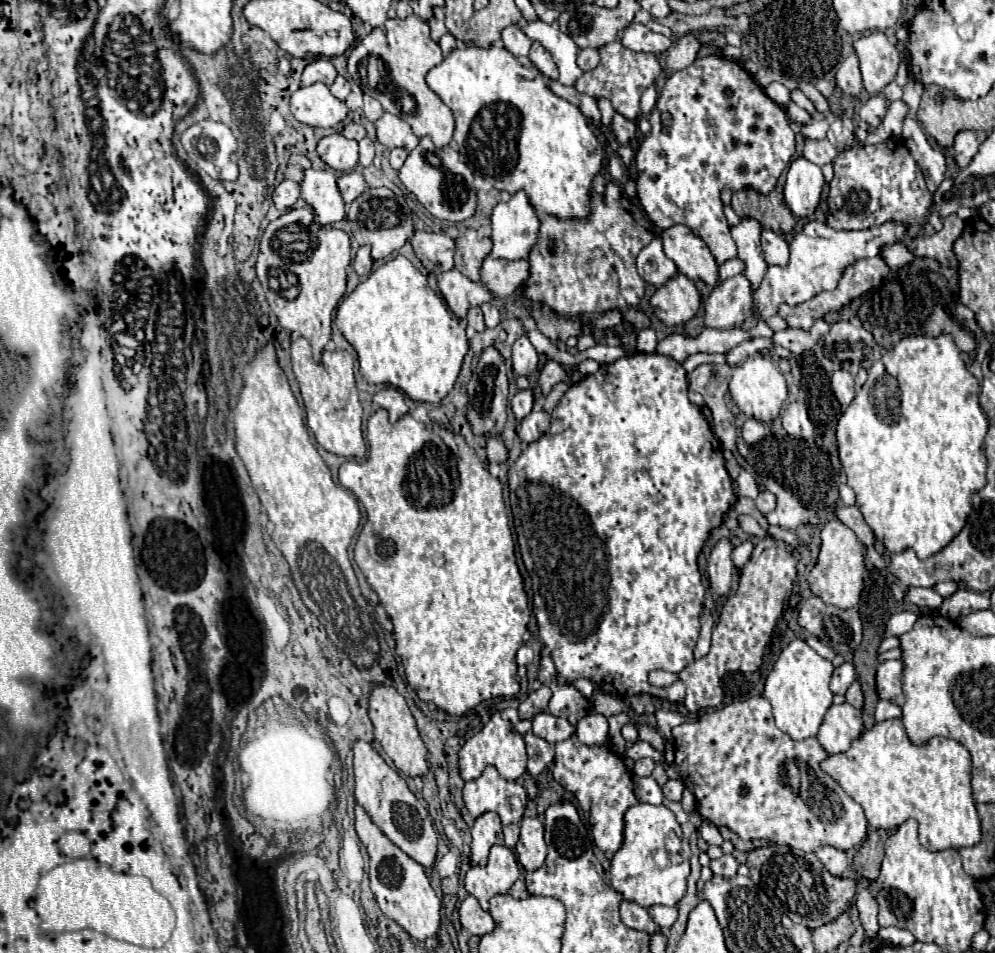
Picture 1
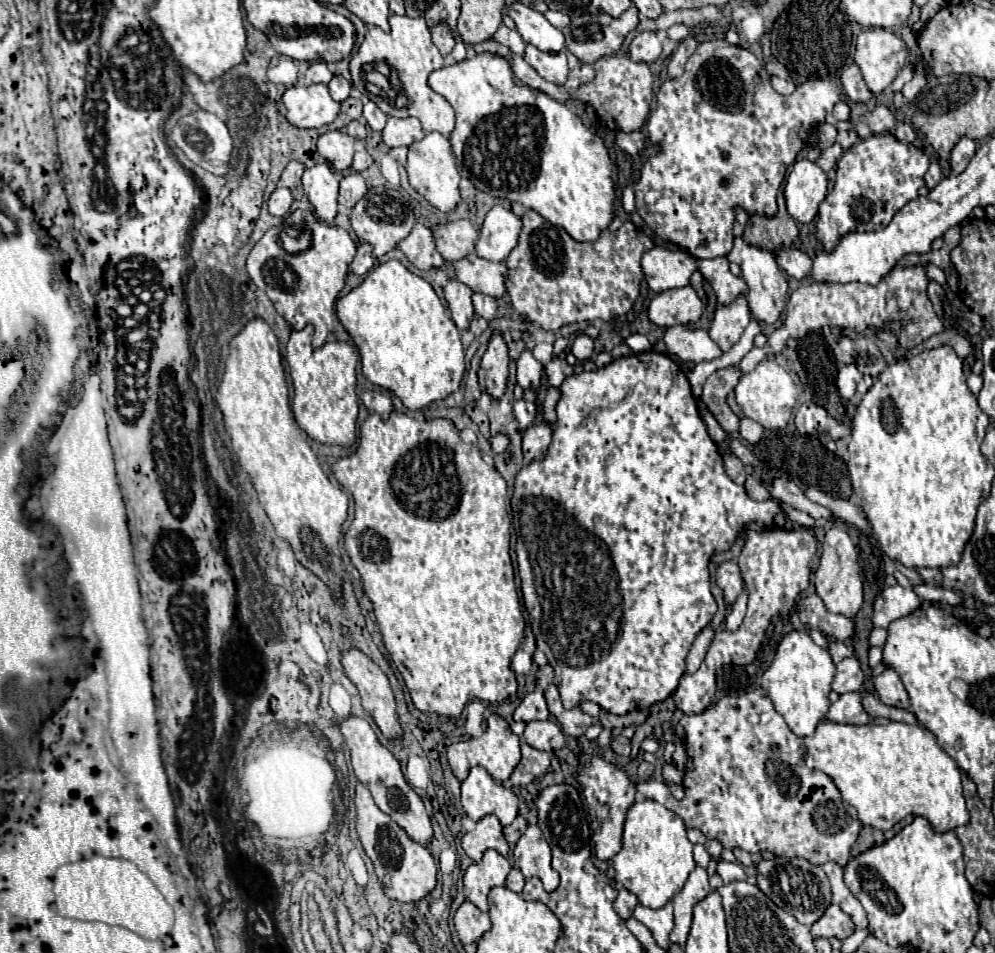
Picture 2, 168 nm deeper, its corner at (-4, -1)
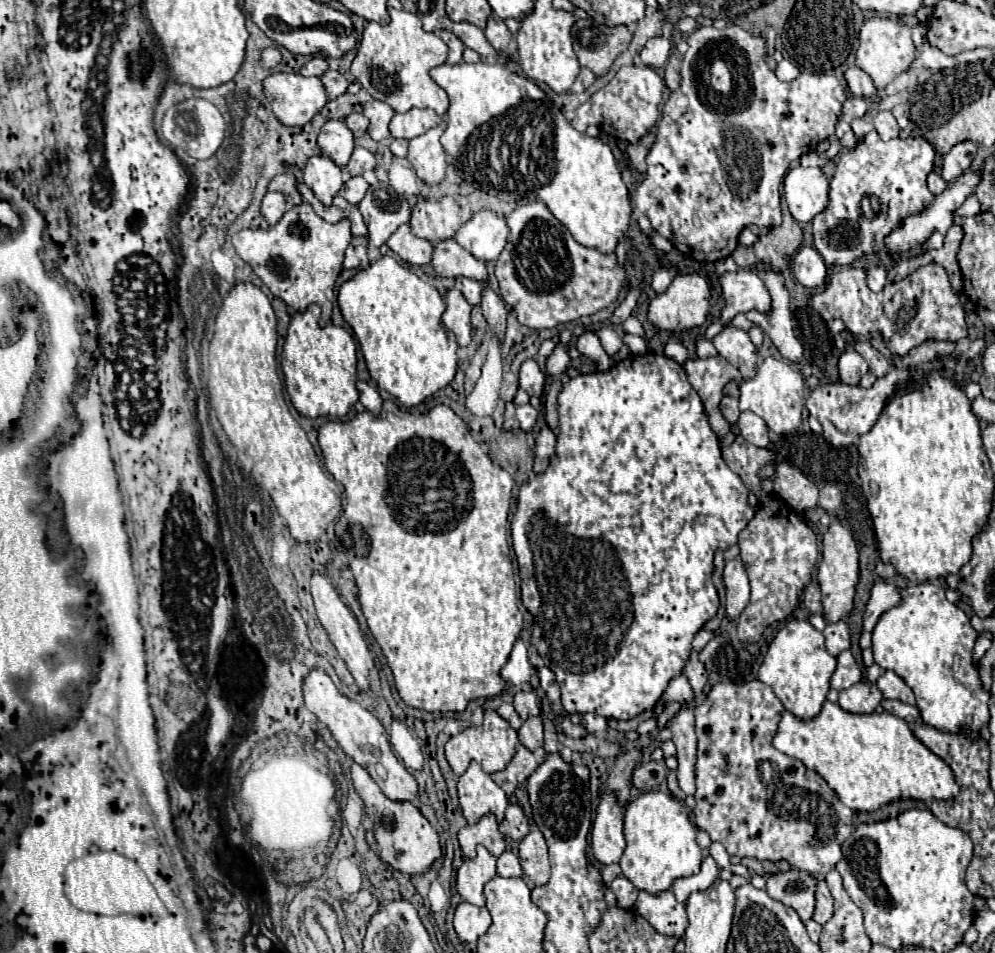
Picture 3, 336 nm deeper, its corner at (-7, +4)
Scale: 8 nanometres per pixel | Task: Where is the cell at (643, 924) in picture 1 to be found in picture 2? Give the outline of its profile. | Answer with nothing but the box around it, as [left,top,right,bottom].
[614,888,638,920]

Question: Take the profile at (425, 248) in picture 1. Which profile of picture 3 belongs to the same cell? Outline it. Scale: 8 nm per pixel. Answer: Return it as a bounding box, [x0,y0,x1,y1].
[387,225,433,265]

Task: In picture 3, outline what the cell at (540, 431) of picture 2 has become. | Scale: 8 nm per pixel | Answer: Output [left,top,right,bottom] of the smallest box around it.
[535,425,555,473]

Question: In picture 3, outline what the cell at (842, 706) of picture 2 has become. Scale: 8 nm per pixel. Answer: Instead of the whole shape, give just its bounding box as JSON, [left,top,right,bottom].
[839,681,881,713]

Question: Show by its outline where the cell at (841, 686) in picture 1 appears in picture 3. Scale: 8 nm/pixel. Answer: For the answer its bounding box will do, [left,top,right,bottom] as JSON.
[831,651,861,691]

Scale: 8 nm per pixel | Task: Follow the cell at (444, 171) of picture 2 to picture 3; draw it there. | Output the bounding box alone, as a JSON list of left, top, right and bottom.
[409,127,447,185]

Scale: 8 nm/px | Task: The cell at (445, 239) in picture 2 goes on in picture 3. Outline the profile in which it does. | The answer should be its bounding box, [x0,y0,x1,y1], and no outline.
[411,197,463,243]

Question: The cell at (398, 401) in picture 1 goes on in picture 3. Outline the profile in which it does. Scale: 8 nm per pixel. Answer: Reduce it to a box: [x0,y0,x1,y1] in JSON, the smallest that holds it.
[357,381,383,413]

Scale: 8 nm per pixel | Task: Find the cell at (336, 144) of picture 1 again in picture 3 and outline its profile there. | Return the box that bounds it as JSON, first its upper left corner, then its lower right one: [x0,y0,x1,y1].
[317,121,355,167]

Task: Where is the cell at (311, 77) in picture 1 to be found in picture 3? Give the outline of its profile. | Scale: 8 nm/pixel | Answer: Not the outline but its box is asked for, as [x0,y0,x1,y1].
[301,57,329,77]

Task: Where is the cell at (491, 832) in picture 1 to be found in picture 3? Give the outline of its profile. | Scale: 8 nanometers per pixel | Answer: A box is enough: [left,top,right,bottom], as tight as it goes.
[459,813,505,857]

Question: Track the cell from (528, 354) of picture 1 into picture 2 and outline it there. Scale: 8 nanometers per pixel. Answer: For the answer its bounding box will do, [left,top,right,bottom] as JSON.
[516,350,542,390]

